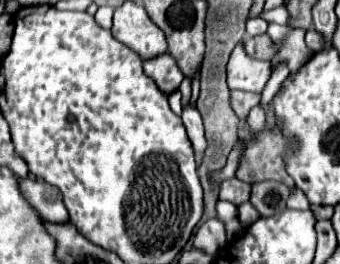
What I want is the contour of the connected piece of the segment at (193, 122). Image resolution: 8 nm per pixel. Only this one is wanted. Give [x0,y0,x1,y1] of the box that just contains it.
[182,106,206,162]

